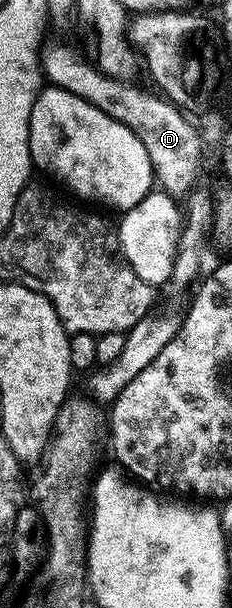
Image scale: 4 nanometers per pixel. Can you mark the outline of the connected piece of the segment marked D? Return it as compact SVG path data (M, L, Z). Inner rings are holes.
M53 41L41 50L41 72L50 86L71 91L71 95L79 95L79 99L87 99L99 111L111 115L123 127L135 131L139 143L147 147L147 155L151 155L151 167L156 184L174 199L186 196L185 192L193 185L197 177L197 144L203 138L198 126L193 125L180 113L174 102L140 89L133 81L120 81L111 75L101 72L96 64L80 48L64 45L61 41Z

